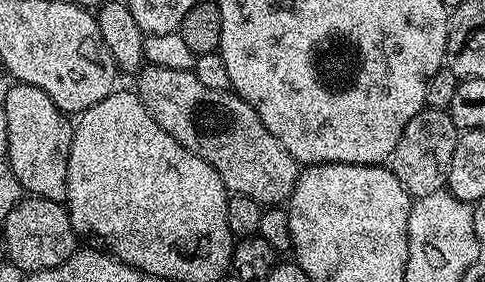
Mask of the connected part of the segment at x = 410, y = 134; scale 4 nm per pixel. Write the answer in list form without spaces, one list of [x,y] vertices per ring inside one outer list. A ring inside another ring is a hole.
[[[426,107],[415,115],[415,119],[411,119],[411,123],[407,123],[403,135],[399,135],[399,143],[395,143],[395,151],[389,156],[387,165],[392,169],[395,179],[403,183],[410,198],[426,197],[446,188],[451,155],[455,155],[458,136],[457,124],[449,112],[443,109]]]

